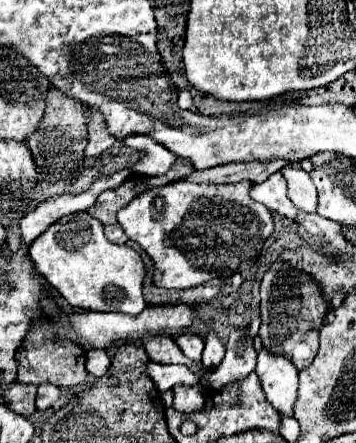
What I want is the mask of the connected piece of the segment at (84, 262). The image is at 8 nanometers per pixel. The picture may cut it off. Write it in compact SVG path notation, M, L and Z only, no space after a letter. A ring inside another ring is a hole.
M72 213L54 223L44 235L40 235L28 249L30 259L40 275L72 305L80 309L94 309L94 311L118 311L118 313L140 313L146 303L142 297L142 283L146 275L146 267L142 257L126 245L112 245L104 233L102 225L92 219L88 213Z

